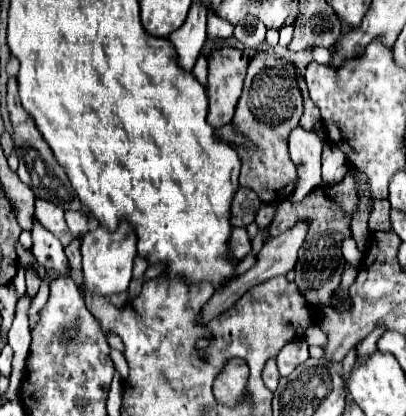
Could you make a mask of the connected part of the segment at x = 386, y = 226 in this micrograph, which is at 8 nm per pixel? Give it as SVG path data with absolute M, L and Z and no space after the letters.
M370 201L370 217L368 217L368 229L374 231L390 231L390 203L388 201Z

